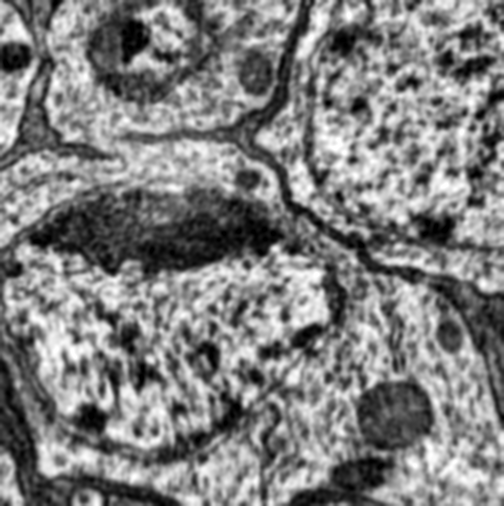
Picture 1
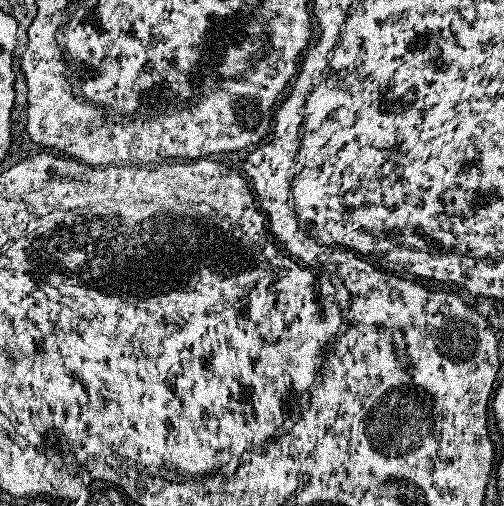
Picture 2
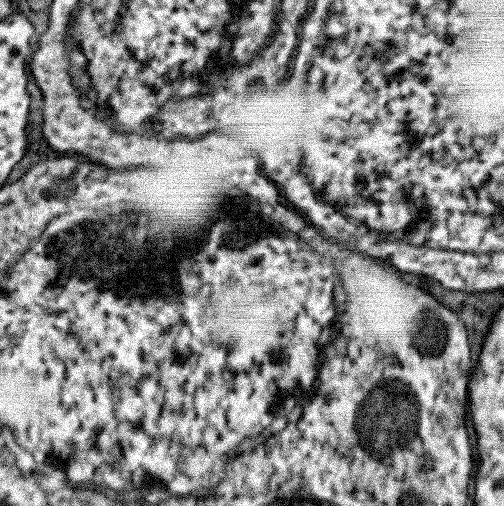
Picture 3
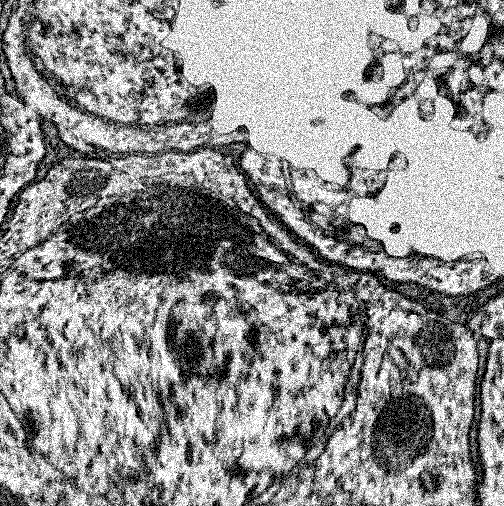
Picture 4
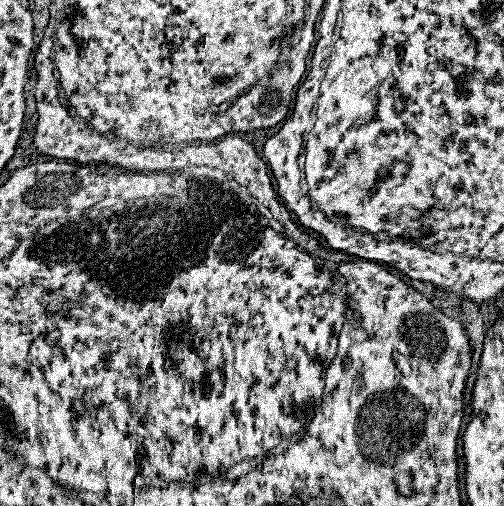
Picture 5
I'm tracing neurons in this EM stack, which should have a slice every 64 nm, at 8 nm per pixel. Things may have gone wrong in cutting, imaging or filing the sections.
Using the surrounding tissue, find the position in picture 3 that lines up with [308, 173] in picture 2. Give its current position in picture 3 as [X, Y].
[316, 141]

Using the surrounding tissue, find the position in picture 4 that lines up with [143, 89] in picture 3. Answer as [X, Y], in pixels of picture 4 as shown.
[125, 78]

